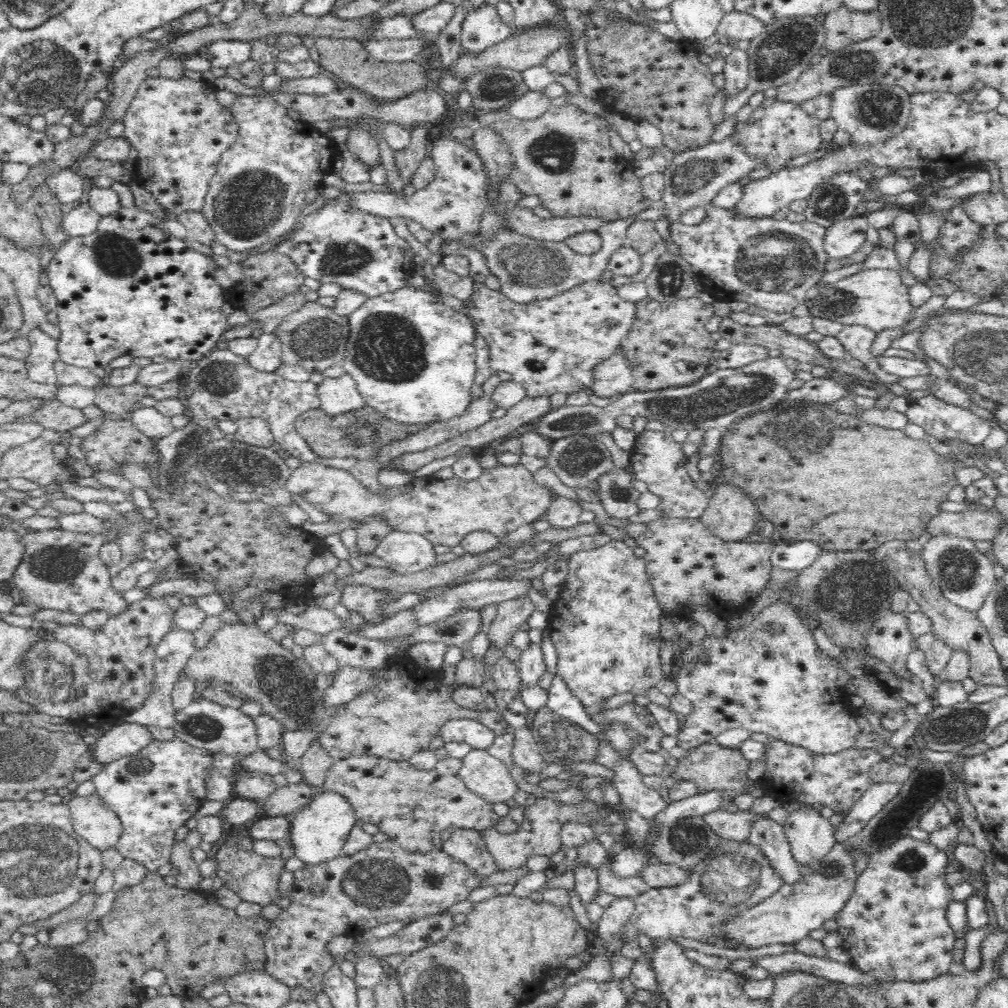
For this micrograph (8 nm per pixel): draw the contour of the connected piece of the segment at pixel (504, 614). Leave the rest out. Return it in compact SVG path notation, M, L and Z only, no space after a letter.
M520 596L497 604L496 618L486 631L489 646L502 650L505 656L512 660L518 660L521 650L512 645L512 638L520 630L520 624L524 624L530 618L534 608L528 596Z

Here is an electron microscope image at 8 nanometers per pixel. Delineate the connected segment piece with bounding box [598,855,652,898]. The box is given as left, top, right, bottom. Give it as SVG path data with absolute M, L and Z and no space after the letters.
M608 855L606 862L598 868L601 892L616 897L631 898L652 889L652 886L640 875L627 878L616 878L612 876L612 870L609 870L609 862L612 857Z

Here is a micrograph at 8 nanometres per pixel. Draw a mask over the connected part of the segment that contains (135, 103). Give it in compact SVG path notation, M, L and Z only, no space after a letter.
M162 76L147 77L139 84L122 118L123 136L138 150L134 166L135 179L153 194L164 210L176 215L202 210L209 187L207 182L216 172L222 153L234 144L238 134L238 124L235 123L230 109L218 102L216 92L213 83L202 78L194 80L184 76L180 80L170 80Z

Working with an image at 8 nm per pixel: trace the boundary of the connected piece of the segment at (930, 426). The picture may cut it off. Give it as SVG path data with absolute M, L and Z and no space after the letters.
M932 395L910 401L909 409L905 413L909 422L921 426L928 436L934 436L941 442L957 441L966 445L981 446L990 436L991 430L997 422L988 422L982 417L974 415L971 411L947 404Z

